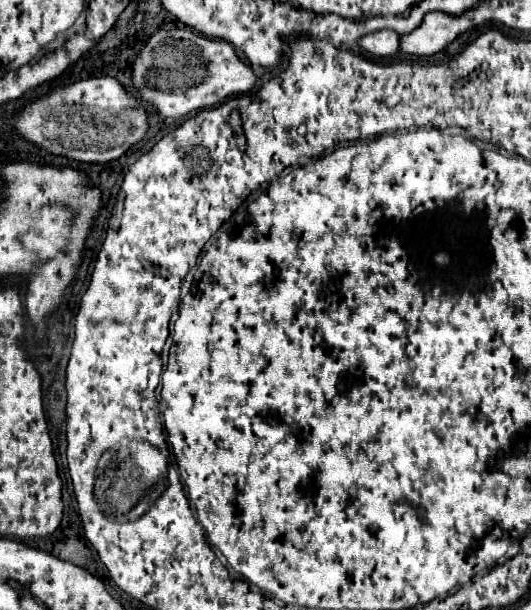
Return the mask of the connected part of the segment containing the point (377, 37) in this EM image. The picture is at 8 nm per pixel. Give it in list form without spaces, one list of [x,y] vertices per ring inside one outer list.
[[[378,30],[378,32],[372,32],[364,38],[360,38],[358,44],[374,56],[392,56],[400,50],[400,36],[398,36],[398,32]]]

